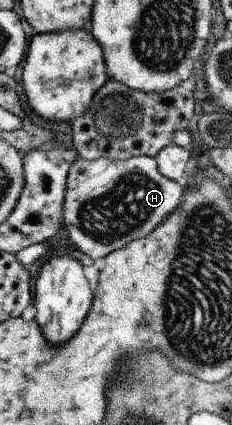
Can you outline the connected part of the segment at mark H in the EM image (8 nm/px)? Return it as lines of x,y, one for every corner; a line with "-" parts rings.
150,156
94,161
79,158
68,172
63,227
71,241
92,260
104,259
131,241
150,235
182,201
183,187
163,176

